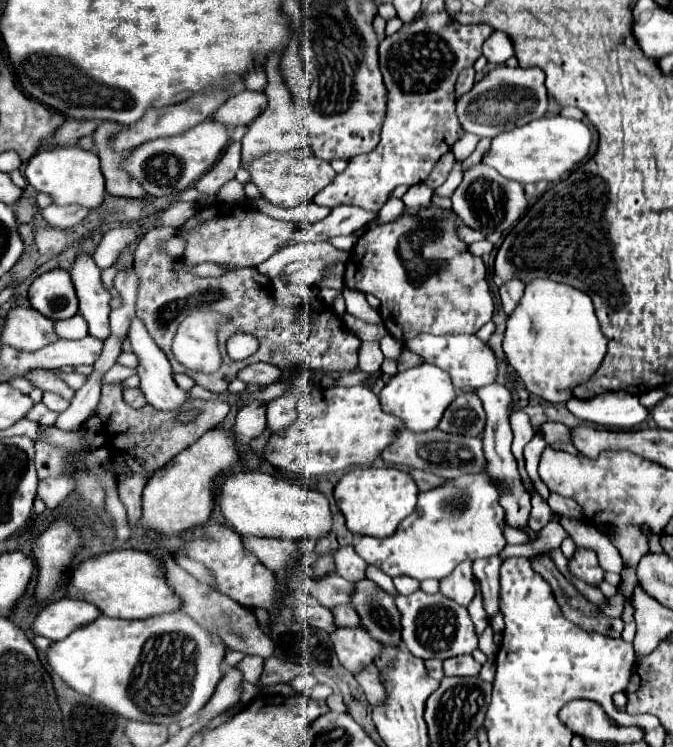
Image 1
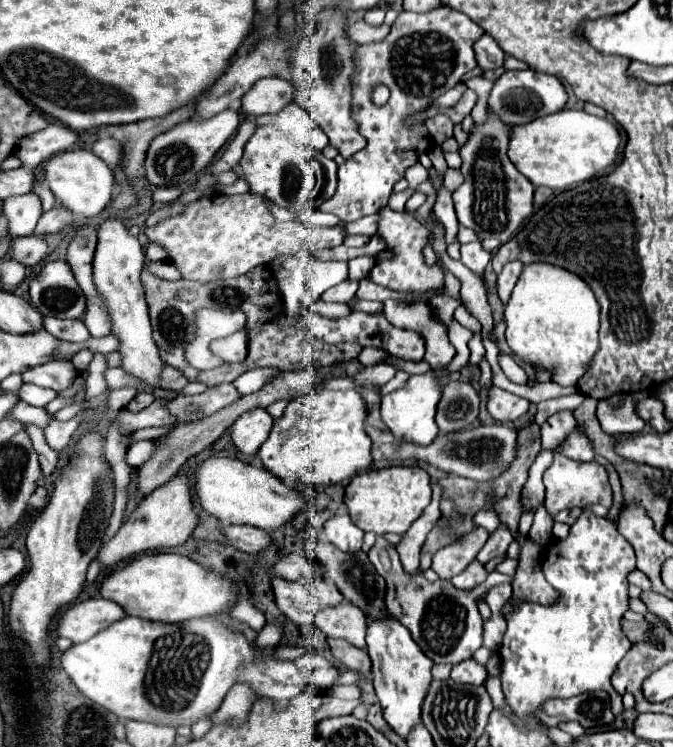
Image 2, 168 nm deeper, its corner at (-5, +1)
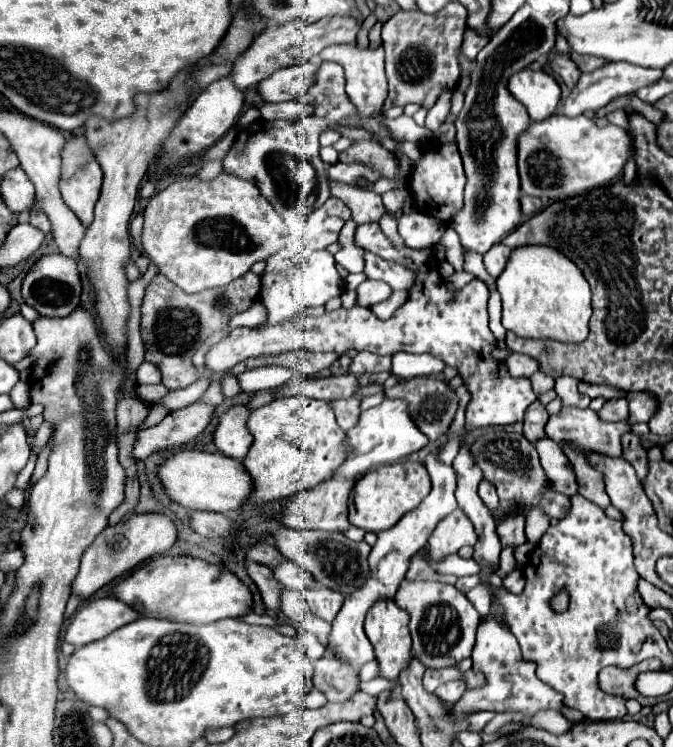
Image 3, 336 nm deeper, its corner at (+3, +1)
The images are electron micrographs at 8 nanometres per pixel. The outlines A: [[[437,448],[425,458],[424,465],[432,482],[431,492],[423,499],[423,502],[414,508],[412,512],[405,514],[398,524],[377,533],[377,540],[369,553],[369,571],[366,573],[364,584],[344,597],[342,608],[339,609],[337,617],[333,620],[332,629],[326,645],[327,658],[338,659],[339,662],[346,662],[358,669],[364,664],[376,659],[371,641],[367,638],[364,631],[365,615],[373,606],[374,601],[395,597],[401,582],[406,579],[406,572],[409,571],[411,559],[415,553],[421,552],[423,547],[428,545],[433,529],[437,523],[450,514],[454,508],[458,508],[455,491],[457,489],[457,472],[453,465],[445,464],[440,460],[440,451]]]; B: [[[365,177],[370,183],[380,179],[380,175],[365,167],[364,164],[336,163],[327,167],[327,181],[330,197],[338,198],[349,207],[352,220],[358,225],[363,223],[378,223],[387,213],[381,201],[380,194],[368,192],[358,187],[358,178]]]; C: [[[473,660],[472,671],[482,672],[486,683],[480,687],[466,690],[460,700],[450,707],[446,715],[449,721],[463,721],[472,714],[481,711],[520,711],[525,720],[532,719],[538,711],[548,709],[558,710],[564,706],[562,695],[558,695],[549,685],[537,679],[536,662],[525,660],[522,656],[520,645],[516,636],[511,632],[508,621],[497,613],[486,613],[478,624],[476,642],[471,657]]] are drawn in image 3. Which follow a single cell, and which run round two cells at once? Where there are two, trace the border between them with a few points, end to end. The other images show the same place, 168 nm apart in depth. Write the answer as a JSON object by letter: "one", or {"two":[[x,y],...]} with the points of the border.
{"A":"one","B":{"two":[[327,173],[338,182],[357,185]]},"C":"one"}

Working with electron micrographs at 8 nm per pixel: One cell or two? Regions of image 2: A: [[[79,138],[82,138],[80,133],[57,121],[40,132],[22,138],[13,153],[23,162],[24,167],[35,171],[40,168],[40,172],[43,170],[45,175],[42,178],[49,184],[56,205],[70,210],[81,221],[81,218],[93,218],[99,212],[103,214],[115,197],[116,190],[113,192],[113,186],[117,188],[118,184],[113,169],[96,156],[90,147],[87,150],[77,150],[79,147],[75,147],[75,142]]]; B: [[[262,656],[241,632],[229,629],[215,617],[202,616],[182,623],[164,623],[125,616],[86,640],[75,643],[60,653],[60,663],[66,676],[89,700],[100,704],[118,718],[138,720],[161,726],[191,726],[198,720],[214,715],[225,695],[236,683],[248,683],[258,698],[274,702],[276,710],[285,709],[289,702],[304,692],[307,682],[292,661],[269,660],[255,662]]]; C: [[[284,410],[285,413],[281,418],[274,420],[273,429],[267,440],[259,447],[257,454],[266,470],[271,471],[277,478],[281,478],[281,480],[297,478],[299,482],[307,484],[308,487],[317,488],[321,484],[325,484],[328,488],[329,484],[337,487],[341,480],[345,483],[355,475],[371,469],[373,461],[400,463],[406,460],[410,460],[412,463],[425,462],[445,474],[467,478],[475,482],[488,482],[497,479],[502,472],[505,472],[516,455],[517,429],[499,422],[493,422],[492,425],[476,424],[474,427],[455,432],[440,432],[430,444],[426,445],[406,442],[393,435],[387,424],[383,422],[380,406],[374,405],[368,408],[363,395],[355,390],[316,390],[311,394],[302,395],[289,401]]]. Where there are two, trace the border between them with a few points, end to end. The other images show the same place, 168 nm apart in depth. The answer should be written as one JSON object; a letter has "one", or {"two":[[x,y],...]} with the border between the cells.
{"A":{"two":[[75,147],[54,153],[40,168]]},"B":"one","C":{"two":[[369,408],[367,410],[365,430],[372,442],[371,458],[373,460]]}}

